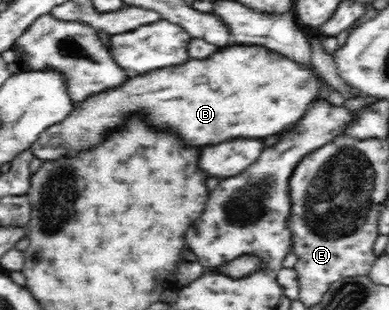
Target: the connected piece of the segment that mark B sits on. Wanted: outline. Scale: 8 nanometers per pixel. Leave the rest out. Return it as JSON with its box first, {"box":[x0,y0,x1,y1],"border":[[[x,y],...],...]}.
{"box":[32,46,320,162],"border":[[[226,46],[216,51],[210,58],[204,60],[187,60],[182,66],[165,66],[150,74],[129,77],[117,87],[98,91],[88,98],[72,103],[70,114],[59,123],[46,127],[32,144],[32,152],[42,162],[56,162],[60,158],[72,158],[82,152],[90,152],[98,148],[106,138],[122,128],[132,116],[140,116],[148,128],[156,132],[172,134],[180,138],[184,146],[212,146],[230,142],[236,138],[266,138],[270,134],[282,132],[286,126],[298,122],[315,99],[320,90],[316,72],[306,72],[301,64],[294,64],[288,58],[282,58],[266,47],[261,46]]]}

